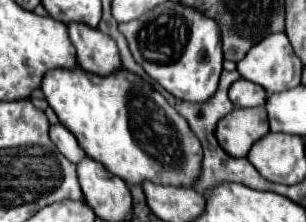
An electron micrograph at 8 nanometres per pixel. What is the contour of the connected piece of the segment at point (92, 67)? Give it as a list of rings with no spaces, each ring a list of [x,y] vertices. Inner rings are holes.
[[[67,23],[69,39],[77,51],[77,65],[89,73],[109,75],[121,67],[115,41],[83,23]]]

